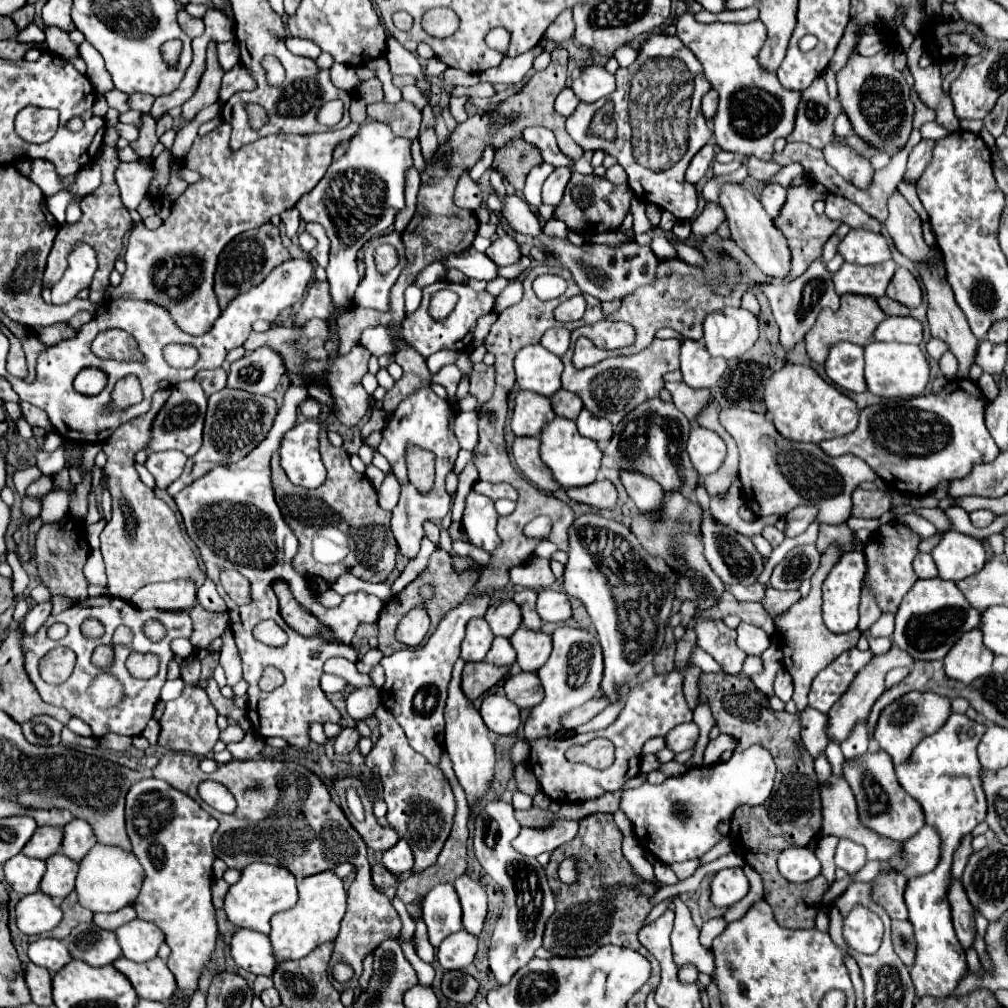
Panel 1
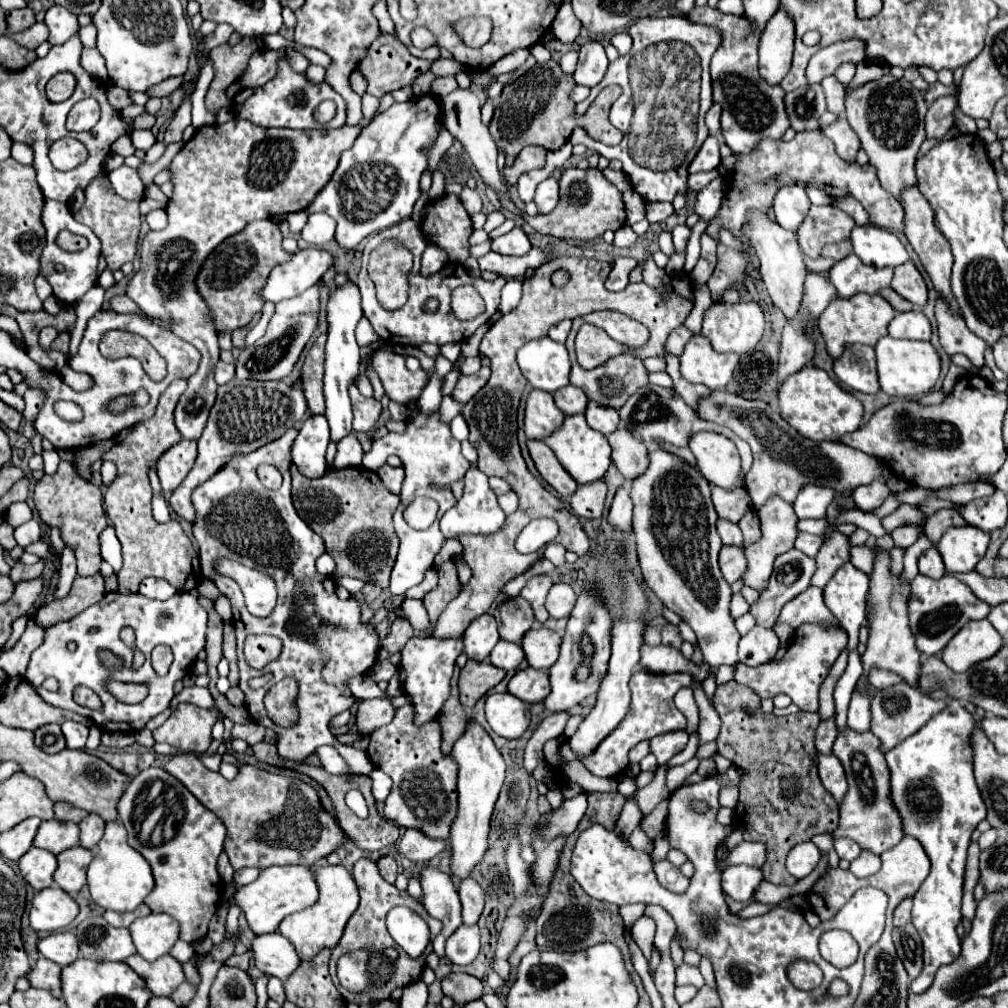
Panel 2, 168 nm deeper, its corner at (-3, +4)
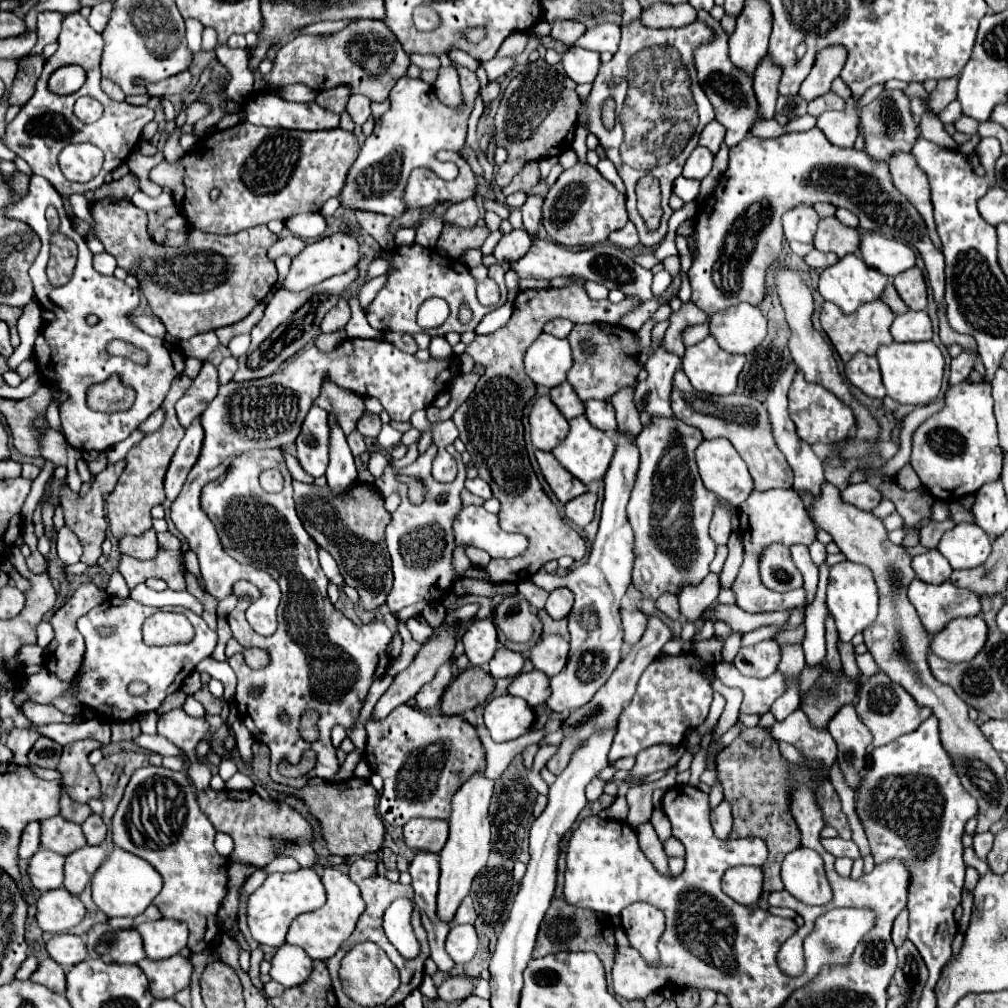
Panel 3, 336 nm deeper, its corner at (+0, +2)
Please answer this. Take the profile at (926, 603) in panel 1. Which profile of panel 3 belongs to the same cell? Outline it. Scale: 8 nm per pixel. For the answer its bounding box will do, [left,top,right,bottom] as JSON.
[908,579,982,637]

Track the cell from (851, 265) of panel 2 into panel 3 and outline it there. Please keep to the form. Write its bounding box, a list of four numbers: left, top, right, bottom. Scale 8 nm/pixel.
[818,253,890,313]

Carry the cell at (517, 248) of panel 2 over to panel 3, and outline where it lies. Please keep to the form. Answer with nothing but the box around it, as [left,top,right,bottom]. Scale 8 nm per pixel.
[494,229,532,263]

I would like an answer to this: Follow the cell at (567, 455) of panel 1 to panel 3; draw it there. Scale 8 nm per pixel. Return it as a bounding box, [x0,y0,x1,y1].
[552,415,616,485]

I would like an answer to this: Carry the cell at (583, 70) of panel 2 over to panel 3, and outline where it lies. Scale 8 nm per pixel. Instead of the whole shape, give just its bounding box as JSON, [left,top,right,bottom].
[562,47,600,83]

